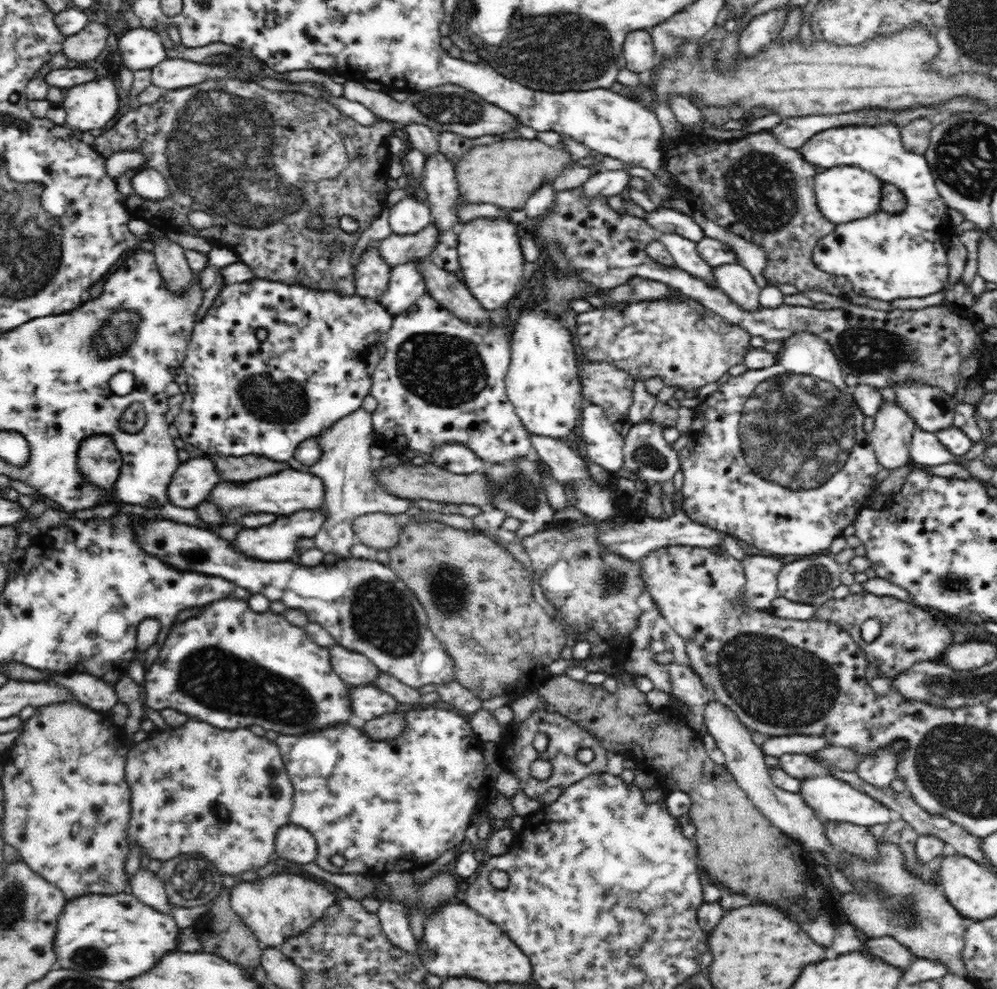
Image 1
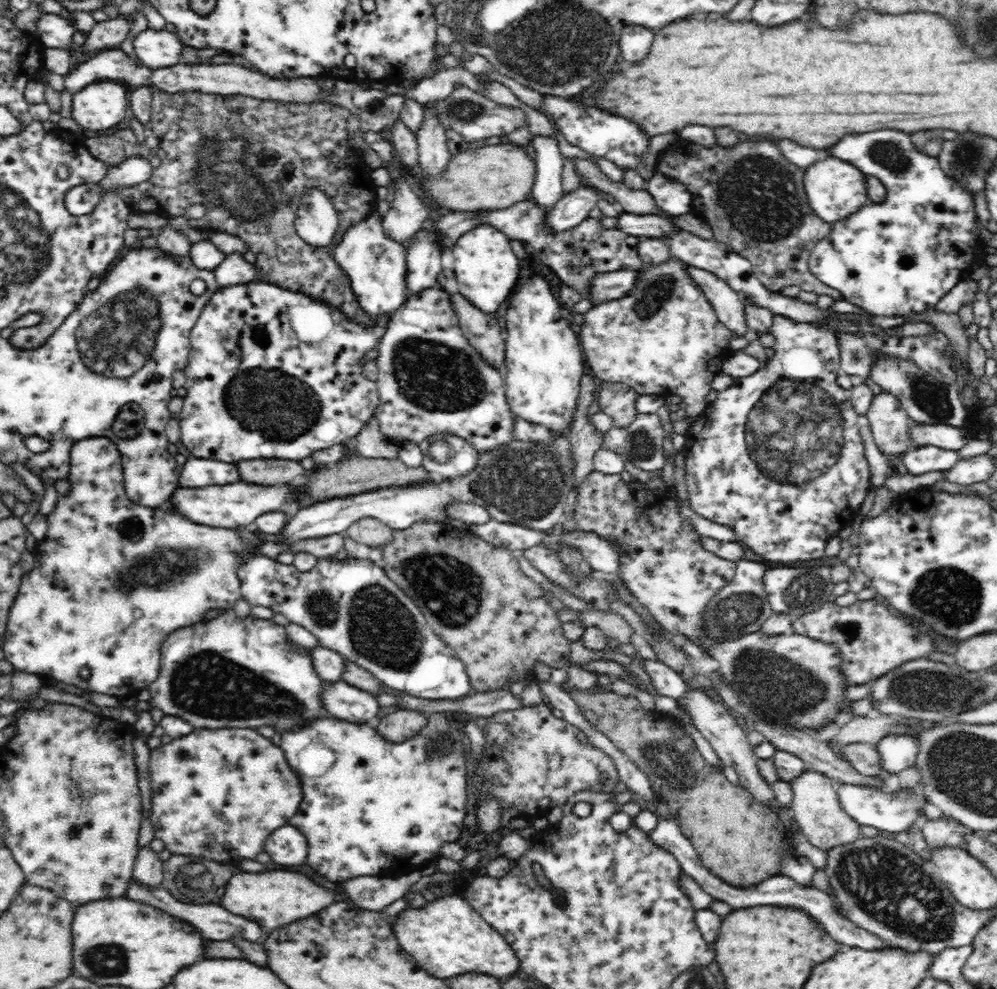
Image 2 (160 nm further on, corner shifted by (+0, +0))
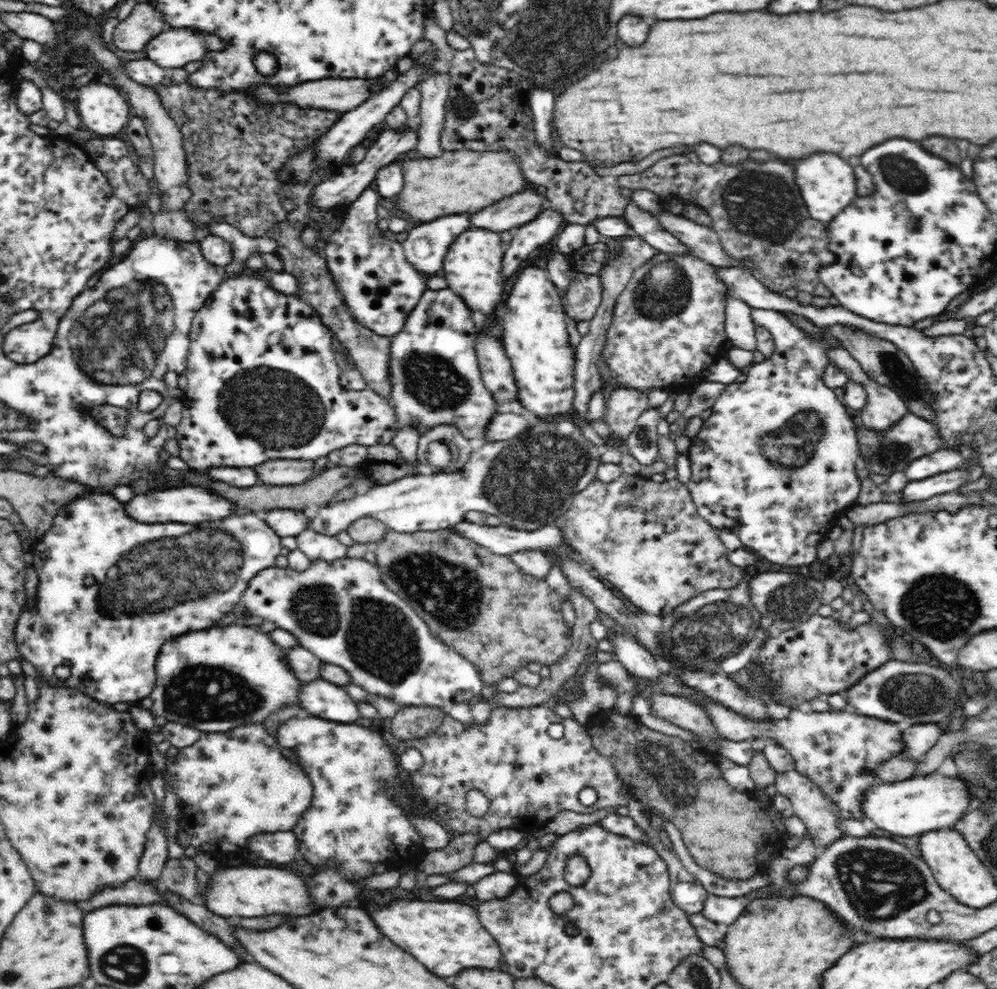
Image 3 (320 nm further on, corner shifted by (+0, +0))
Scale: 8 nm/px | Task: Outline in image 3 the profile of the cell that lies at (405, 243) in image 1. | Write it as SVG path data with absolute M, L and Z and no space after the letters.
M526 188L512 198L506 197L500 202L494 202L492 206L476 211L471 218L471 226L494 232L513 232L516 228L536 220L537 215L548 208L546 196Z

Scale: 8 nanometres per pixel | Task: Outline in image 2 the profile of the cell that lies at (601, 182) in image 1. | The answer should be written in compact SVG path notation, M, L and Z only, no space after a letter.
M580 187L566 193L556 204L545 207L544 227L550 233L559 233L578 226L588 218L590 210L596 206L599 199L600 191L596 187L593 189Z

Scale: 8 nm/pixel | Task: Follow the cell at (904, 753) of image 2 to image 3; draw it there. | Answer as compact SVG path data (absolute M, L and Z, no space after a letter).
M942 723L903 726L905 749L900 756L906 758L922 758L944 732Z

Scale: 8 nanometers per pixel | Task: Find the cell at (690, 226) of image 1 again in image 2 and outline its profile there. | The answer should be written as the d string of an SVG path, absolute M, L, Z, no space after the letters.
M620 212L614 227L634 237L659 239L660 236L666 236L666 234L678 230L678 227L672 221L668 221L662 215L642 216L626 212Z

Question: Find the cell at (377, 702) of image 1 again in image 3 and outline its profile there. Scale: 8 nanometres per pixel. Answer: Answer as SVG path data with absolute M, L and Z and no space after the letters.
M322 678L304 682L299 693L303 714L337 723L353 723L360 714L358 706L341 685Z

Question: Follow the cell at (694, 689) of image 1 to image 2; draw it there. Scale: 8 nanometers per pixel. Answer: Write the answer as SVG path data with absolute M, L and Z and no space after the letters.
M644 659L641 664L657 694L678 699L690 691L688 690L688 685L684 683L684 679L673 668L666 666L662 661Z

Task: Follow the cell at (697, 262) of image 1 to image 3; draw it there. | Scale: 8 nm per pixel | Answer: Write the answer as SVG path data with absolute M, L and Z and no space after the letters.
M730 296L726 302L725 331L734 347L748 351L757 350L755 324L750 315L751 307Z

